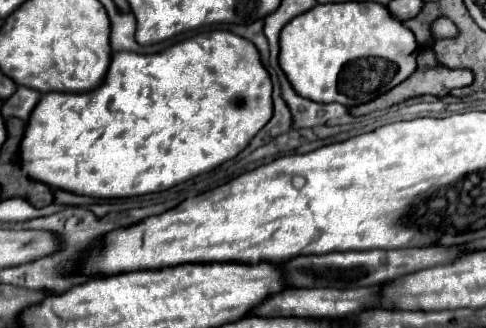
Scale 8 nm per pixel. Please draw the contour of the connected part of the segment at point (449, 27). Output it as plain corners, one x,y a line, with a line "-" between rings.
441,18
441,20
433,22
433,34
437,38
449,38
449,36
457,34
457,28
455,28
455,24
449,18

